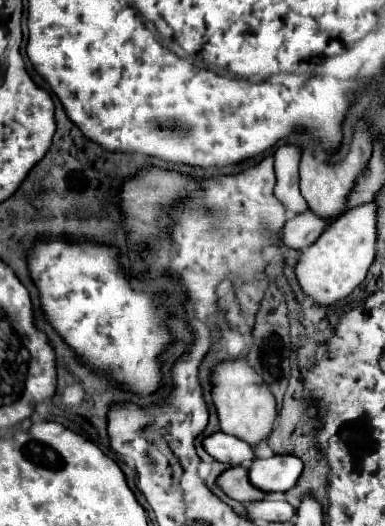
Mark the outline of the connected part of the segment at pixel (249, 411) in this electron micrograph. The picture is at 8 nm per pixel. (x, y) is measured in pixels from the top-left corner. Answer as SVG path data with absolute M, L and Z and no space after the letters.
M245 358L219 362L211 368L211 398L215 404L215 410L219 414L219 426L223 432L237 436L245 440L247 444L255 446L259 442L265 442L273 430L273 422L277 418L275 398L271 392L267 392L267 386L263 384L263 378L255 374L255 370L247 364Z

